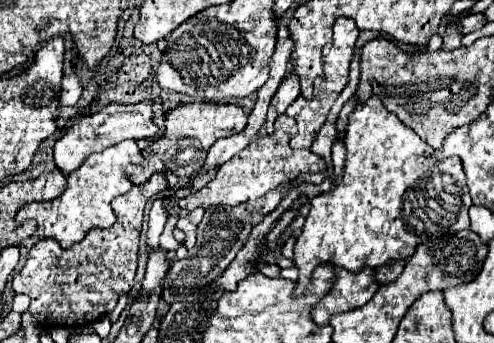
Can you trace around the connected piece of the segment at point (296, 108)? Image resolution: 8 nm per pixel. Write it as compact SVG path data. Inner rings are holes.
M339 17L335 21L335 25L333 25L333 39L323 47L324 77L315 79L313 83L313 99L303 99L299 95L287 109L287 115L297 121L298 133L313 133L316 138L319 129L323 127L323 123L327 119L327 113L329 113L335 100L343 91L345 83L347 83L349 63L351 63L351 57L353 57L353 47L355 47L357 35L359 35L359 29L357 29L357 25L351 19Z

